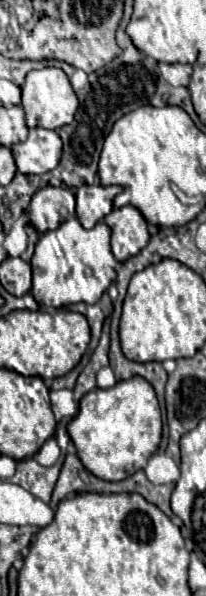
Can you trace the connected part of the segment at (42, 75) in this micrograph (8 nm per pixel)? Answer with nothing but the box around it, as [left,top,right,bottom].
[21,68,79,130]

